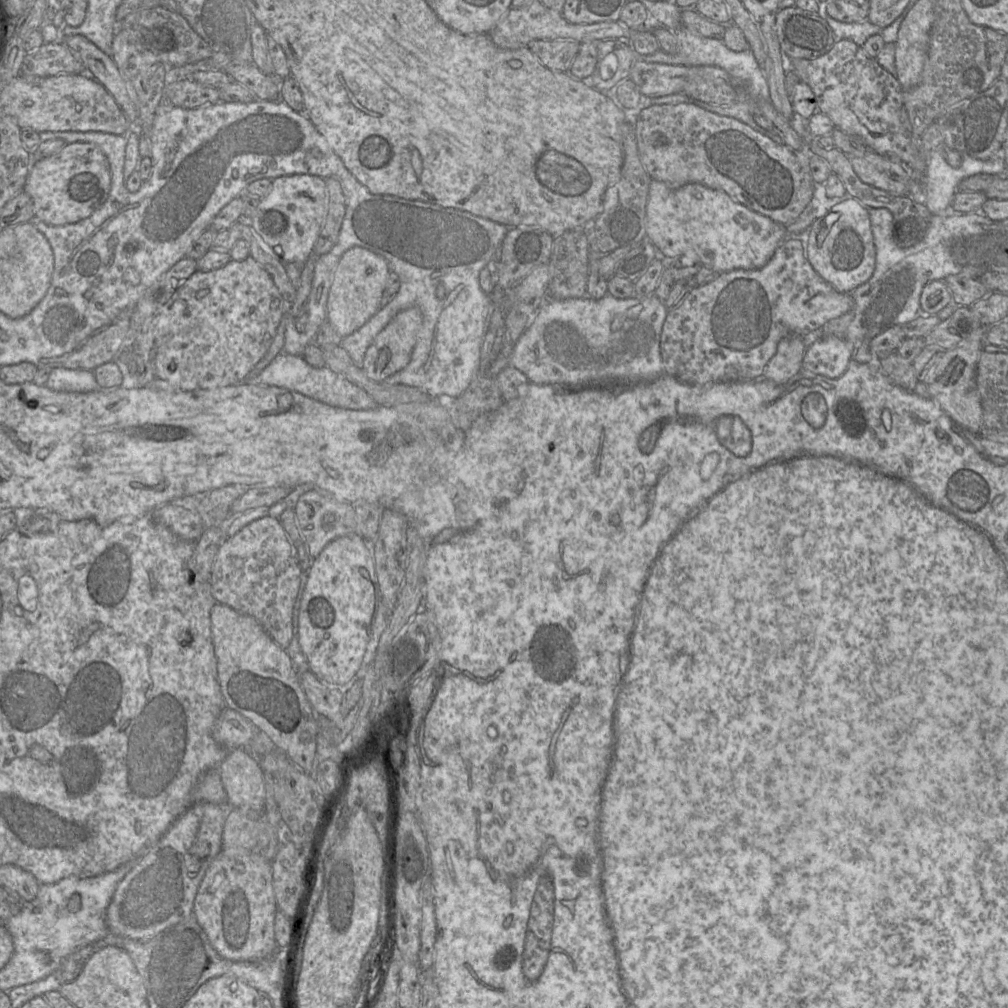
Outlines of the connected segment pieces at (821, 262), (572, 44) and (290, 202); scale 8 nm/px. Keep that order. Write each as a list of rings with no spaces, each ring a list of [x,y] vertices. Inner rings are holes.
[[[845,198],[824,217],[815,219],[809,228],[806,257],[813,269],[837,291],[851,293],[867,282],[875,270],[876,249],[869,210],[854,198]]]
[[[534,40],[527,46],[549,69],[568,72],[581,43],[573,40]]]
[[[290,175],[276,178],[267,196],[261,198],[251,227],[283,262],[296,263],[303,268],[319,237],[327,215],[326,180],[314,175]]]

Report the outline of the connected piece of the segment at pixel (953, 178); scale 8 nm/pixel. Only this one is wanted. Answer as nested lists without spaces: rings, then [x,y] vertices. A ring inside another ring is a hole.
[[[937,147],[926,153],[926,169],[922,176],[924,204],[932,215],[942,215],[952,212],[951,204],[955,194],[958,192],[958,185],[962,180],[977,174],[1002,175],[1004,173],[1005,153],[1002,147],[988,160],[980,160],[967,154],[961,154],[962,162],[956,168],[947,163],[942,151],[943,147]]]

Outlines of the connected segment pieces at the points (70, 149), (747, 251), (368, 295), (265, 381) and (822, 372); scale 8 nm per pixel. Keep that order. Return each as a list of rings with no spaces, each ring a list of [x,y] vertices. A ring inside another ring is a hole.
[[[74,142],[33,164],[23,191],[32,199],[37,218],[51,226],[63,226],[92,215],[107,200],[110,187],[109,162],[102,150],[93,143]]]
[[[653,179],[649,185],[645,229],[646,239],[654,244],[658,255],[674,258],[686,252],[693,252],[702,266],[720,273],[734,269],[752,270],[764,267],[778,246],[787,238],[785,225],[748,209],[723,191],[698,183],[689,183],[671,189],[665,183]]]
[[[355,246],[342,255],[327,301],[327,321],[342,338],[361,328],[380,309],[389,273],[387,261],[366,248]]]
[[[283,352],[278,354],[254,379],[254,384],[287,388],[338,408],[370,410],[379,406],[364,389],[335,373],[329,367],[315,368],[310,366],[301,356]]]
[[[825,336],[806,349],[802,370],[828,378],[838,378],[848,368],[855,346],[837,336]]]

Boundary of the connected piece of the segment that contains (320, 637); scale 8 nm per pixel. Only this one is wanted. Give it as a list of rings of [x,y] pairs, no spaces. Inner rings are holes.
[[[352,533],[332,540],[313,560],[308,581],[304,590],[299,612],[299,642],[308,660],[309,670],[326,683],[345,685],[352,684],[357,677],[361,677],[362,662],[371,635],[371,626],[376,618],[381,602],[381,593],[376,577],[375,562],[368,542],[359,534]]]

